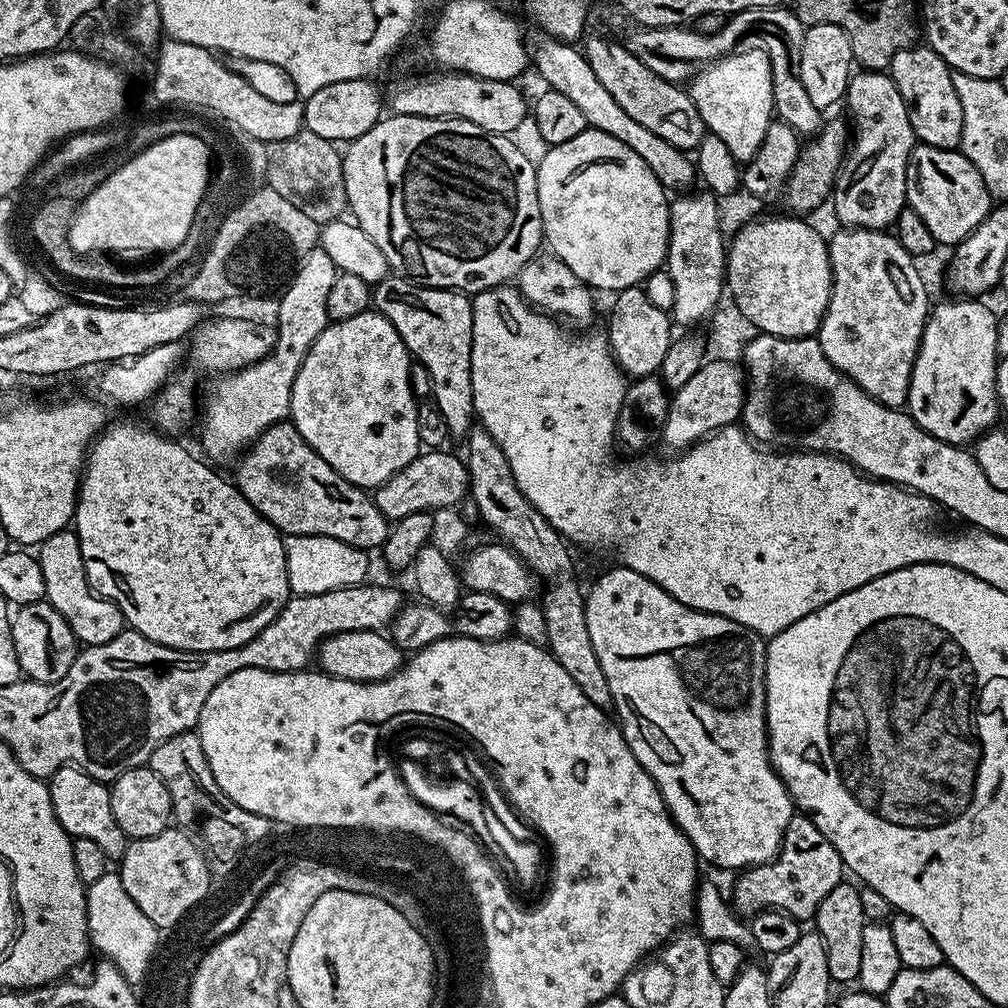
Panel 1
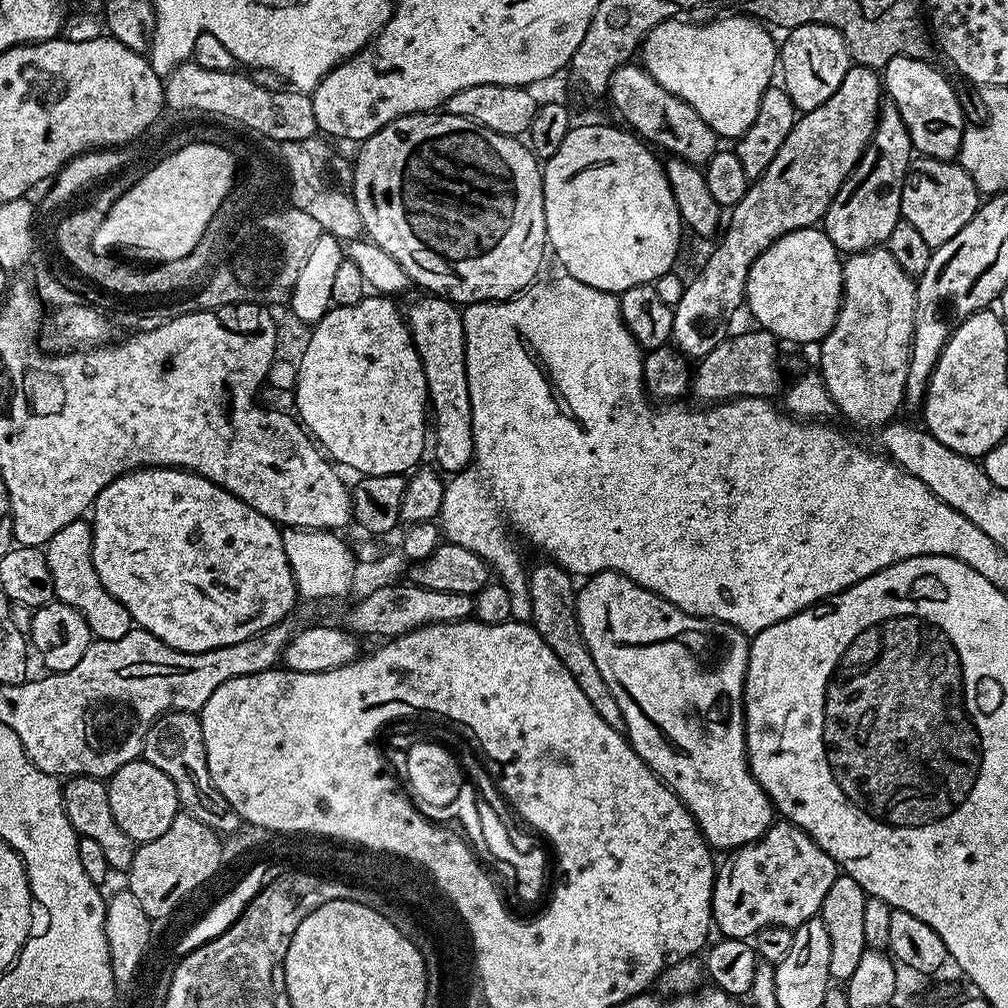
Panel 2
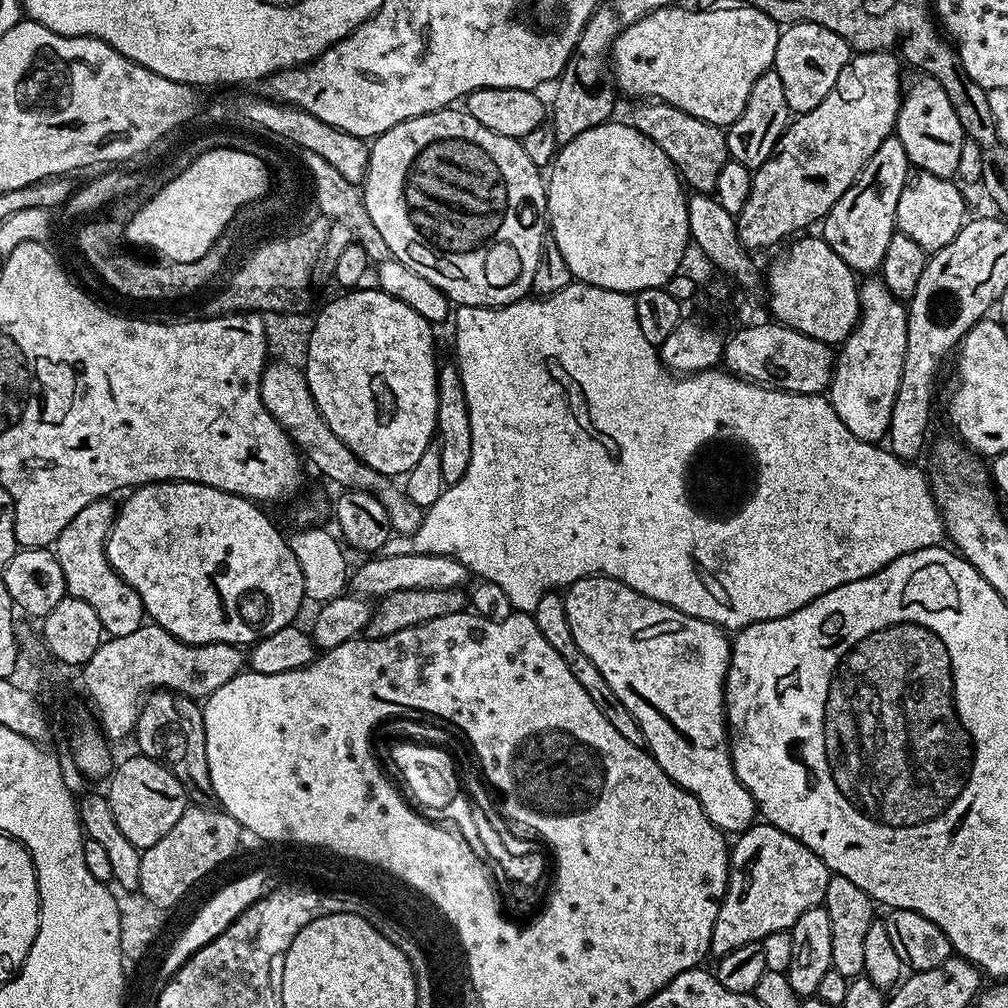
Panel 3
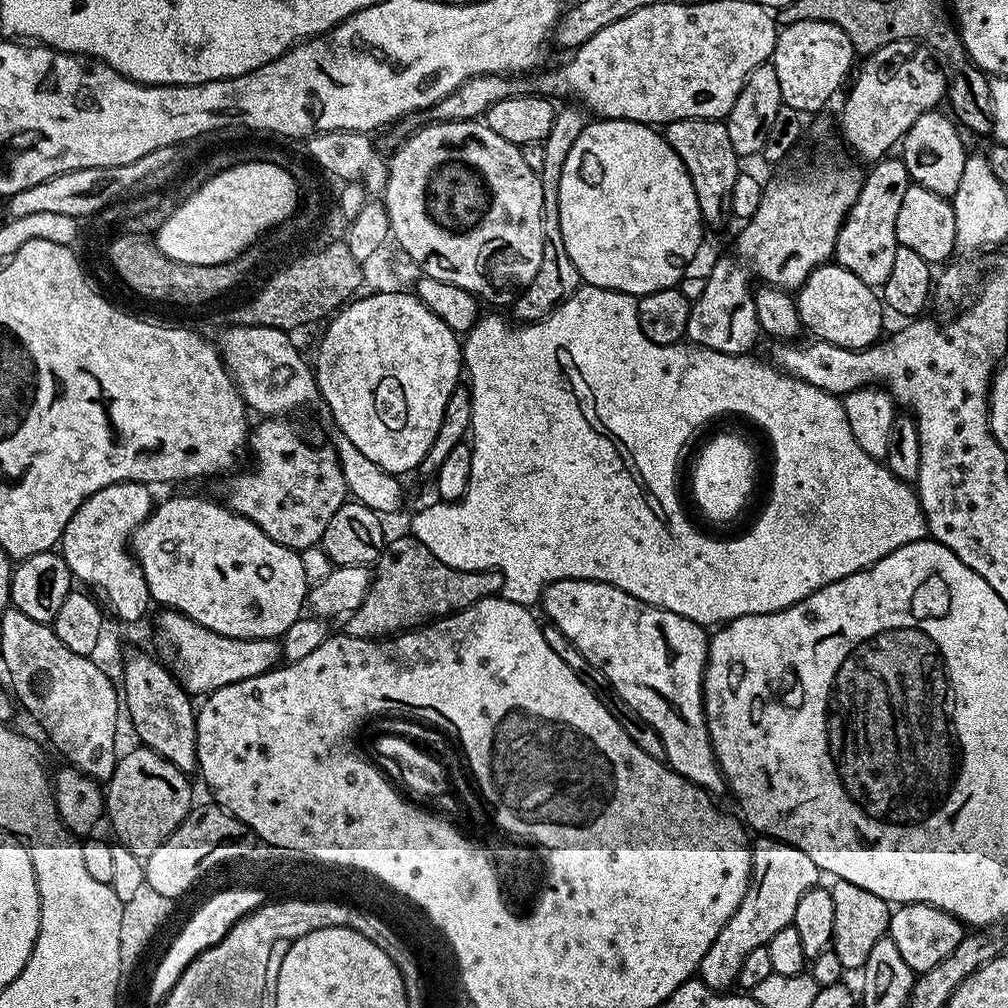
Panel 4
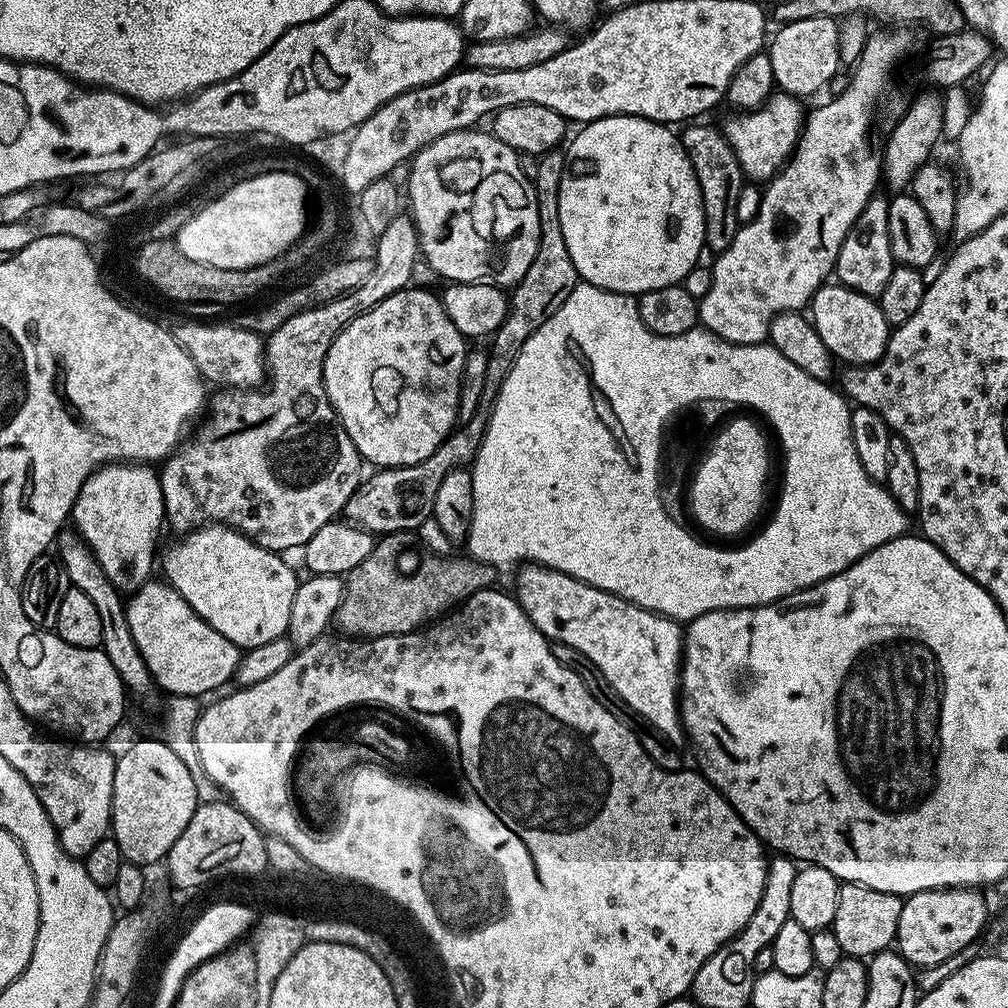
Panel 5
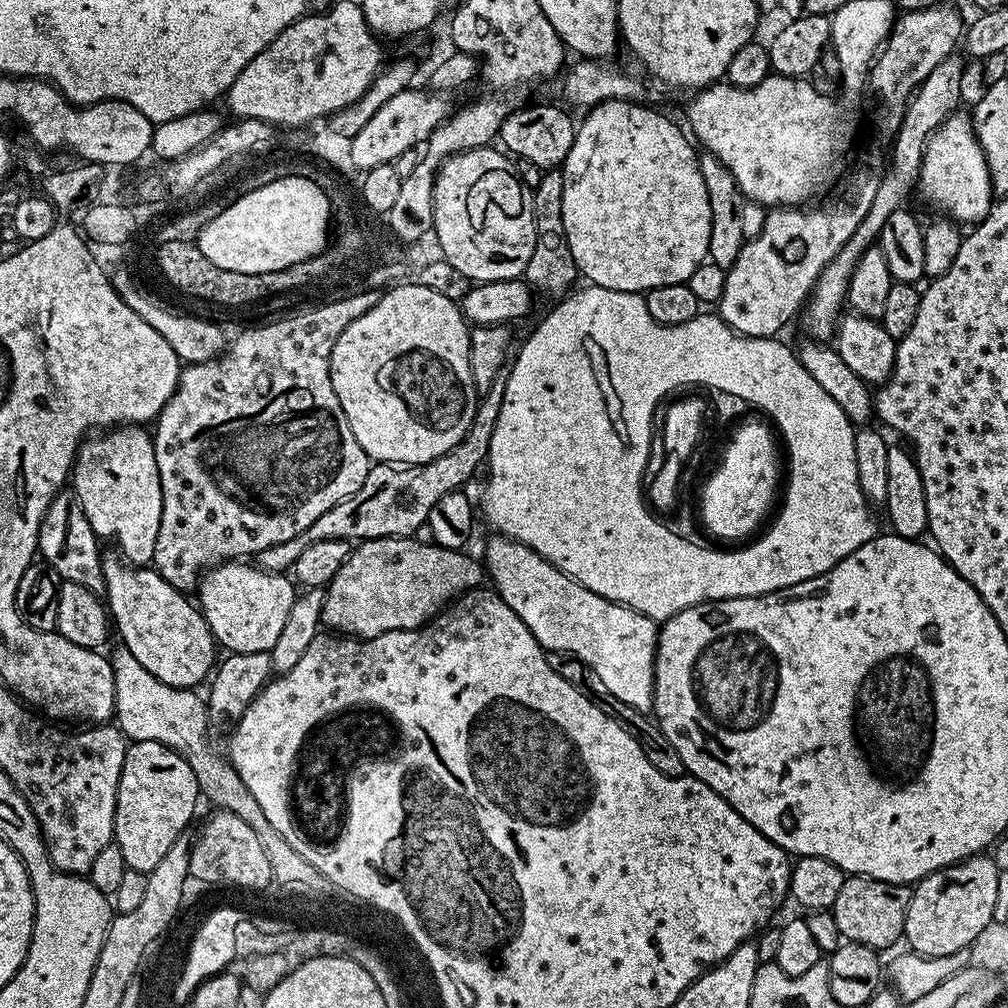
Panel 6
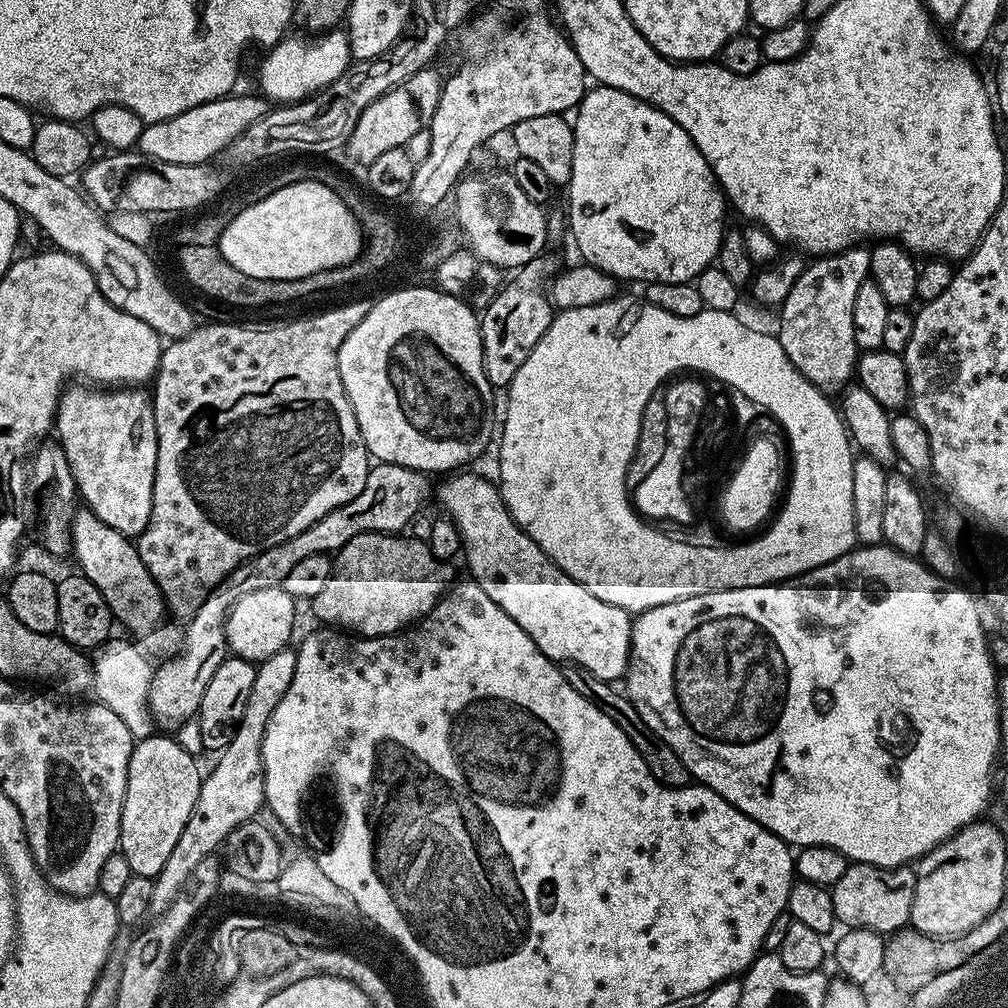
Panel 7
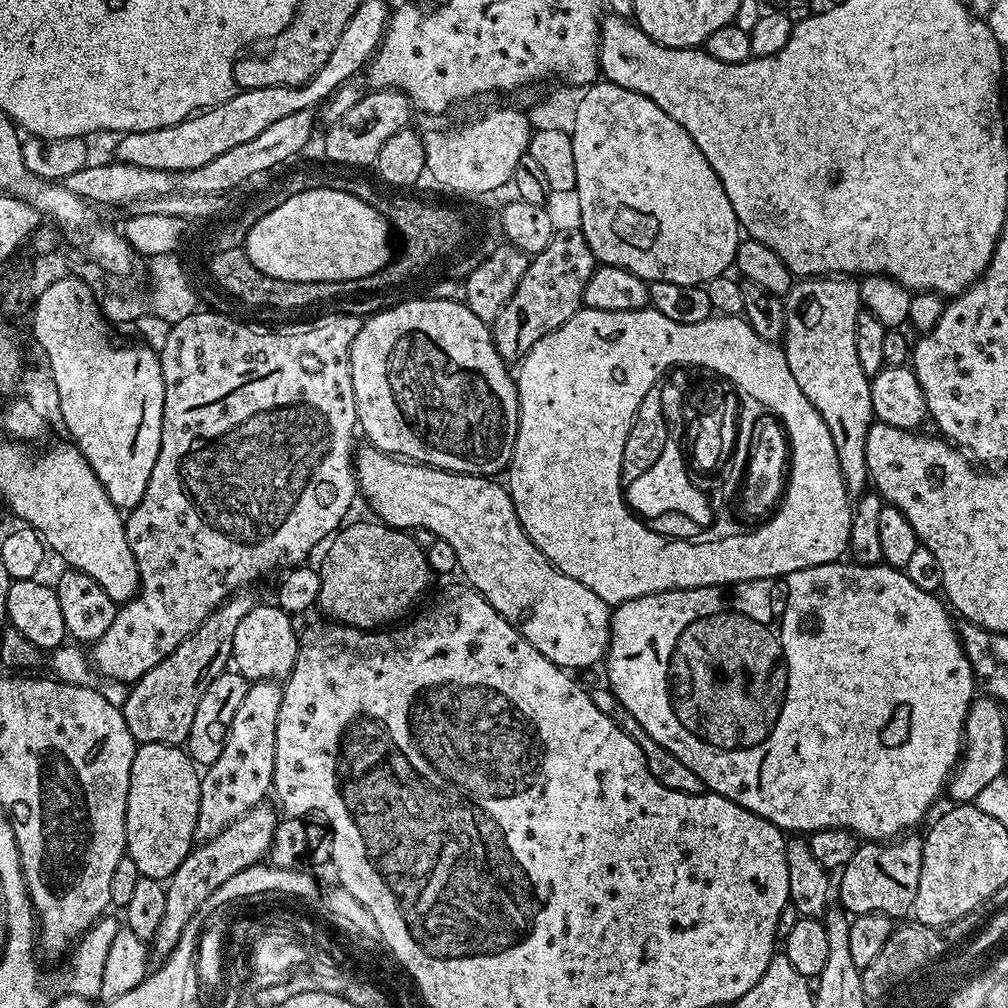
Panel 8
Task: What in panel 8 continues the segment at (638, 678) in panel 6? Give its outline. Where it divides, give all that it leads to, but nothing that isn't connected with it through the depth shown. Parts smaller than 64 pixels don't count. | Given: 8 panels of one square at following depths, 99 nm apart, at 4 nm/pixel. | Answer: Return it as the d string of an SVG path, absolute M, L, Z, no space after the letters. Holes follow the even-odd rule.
M364 446L361 452L359 449L355 453L354 467L356 470L356 482L359 495L361 497L365 496L368 499L369 506L376 511L373 512L375 519L388 524L391 528L399 528L401 530L413 530L416 528L432 530L437 535L438 540L450 542L450 546L454 546L454 554L458 554L458 562L460 563L459 571L461 573L464 572L465 576L463 576L463 579L471 587L475 588L480 595L484 596L486 602L490 602L490 606L494 606L494 610L498 610L498 614L502 614L502 618L506 618L506 622L514 625L527 638L530 646L534 646L534 650L542 653L547 660L554 662L562 669L573 670L572 668L588 668L591 664L596 664L599 660L601 663L605 659L608 651L608 633L610 631L610 605L602 598L598 598L598 594L594 594L594 590L582 586L582 582L578 582L574 578L570 578L566 574L558 571L552 565L551 560L548 560L542 554L542 550L538 550L538 546L534 546L534 542L528 537L526 530L520 525L520 519L514 510L514 502L510 498L508 489L503 483L486 476L471 476L465 472L447 472L445 468L431 468L429 464L417 464L387 452L380 452L371 446Z

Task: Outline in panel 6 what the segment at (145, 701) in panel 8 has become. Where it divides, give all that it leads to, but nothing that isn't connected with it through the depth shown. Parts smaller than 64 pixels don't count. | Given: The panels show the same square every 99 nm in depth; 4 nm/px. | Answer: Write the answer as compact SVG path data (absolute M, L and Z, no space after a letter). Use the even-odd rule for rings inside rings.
M507 367L498 370L498 378L494 378L494 386L490 386L490 390L479 397L476 417L466 438L462 442L458 442L458 446L454 446L454 450L450 450L425 464L373 463L366 474L366 482L362 482L362 486L358 486L358 490L354 490L354 494L350 494L350 498L346 498L335 504L330 510L326 510L326 514L322 514L322 518L318 518L318 522L310 522L310 526L306 526L306 530L302 530L302 534L290 538L290 542L278 542L278 546L266 546L266 550L255 553L255 563L266 572L284 574L295 565L298 554L302 554L302 550L306 550L306 546L310 546L314 542L322 542L323 540L359 542L383 536L412 536L419 525L428 522L430 510L434 510L434 502L438 502L438 498L442 498L442 494L463 489L464 483L479 468L481 471L485 467L490 450L490 438L494 438L494 426L498 426L498 414L502 410L502 402L506 394L508 374Z

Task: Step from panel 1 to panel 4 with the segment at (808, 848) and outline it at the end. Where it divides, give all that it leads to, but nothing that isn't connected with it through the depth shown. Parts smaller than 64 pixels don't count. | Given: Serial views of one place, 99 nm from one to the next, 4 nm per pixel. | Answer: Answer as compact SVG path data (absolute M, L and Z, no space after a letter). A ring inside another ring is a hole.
M759 837L757 841L751 847L752 877L746 894L730 922L722 926L718 938L714 938L710 950L706 950L698 969L699 980L715 992L727 993L731 989L728 987L737 983L746 954L767 946L778 930L789 927L794 910L798 910L798 898L821 883L820 868L805 851L768 837Z

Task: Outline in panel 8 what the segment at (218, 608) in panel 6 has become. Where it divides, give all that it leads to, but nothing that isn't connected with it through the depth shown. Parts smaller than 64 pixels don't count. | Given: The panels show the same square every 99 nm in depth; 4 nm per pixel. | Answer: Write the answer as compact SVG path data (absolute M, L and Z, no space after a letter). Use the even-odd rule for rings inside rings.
M257 603L256 607L238 622L238 630L234 633L234 646L232 647L231 663L235 671L239 672L245 680L283 681L292 672L296 661L298 647L297 629L292 629L293 617L282 611L275 603Z

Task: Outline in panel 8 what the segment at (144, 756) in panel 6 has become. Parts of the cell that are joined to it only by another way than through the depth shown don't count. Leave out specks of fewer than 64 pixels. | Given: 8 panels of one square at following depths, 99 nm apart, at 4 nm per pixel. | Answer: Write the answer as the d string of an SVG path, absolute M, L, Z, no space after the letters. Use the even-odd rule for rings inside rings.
M174 744L137 747L126 802L126 854L134 866L138 866L141 876L167 881L192 851L198 822L200 777L197 765L183 747Z

